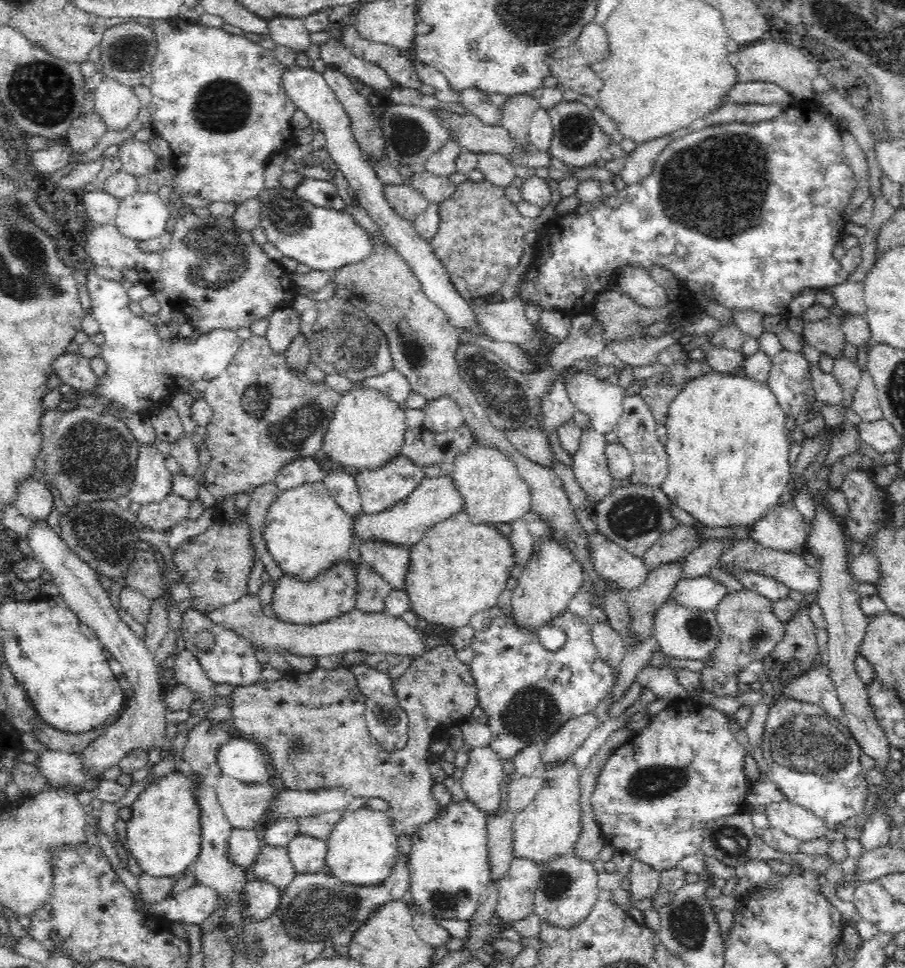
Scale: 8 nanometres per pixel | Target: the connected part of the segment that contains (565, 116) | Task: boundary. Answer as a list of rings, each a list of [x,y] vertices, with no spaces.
[[[565,99],[548,110],[552,123],[554,123],[554,136],[552,136],[549,154],[563,161],[568,169],[584,169],[595,166],[596,160],[601,159],[600,152],[614,143],[612,137],[600,129],[600,125],[592,116],[592,111],[582,102]]]

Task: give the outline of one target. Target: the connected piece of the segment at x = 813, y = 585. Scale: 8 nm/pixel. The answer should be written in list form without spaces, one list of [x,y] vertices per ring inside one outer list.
[[[754,539],[749,540],[734,540],[731,545],[728,545],[719,556],[717,567],[722,572],[734,575],[740,572],[756,572],[758,574],[774,578],[790,587],[792,590],[802,593],[815,593],[819,587],[819,569],[808,565],[801,552],[784,552],[774,550],[762,546]]]

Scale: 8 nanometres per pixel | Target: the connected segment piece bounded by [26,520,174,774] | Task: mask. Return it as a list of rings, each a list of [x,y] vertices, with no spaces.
[[[46,520],[34,522],[26,536],[34,552],[33,556],[51,572],[51,581],[58,587],[68,607],[80,617],[82,623],[97,634],[97,638],[110,651],[112,658],[122,665],[123,675],[131,683],[135,693],[119,716],[111,720],[106,730],[84,749],[82,753],[84,753],[85,764],[93,772],[102,774],[107,769],[119,765],[128,752],[147,751],[152,748],[160,750],[163,758],[174,758],[174,741],[173,737],[168,738],[167,709],[166,702],[163,700],[165,682],[158,675],[155,654],[129,628],[126,621],[120,618],[118,611],[112,606],[110,595],[99,582],[96,570],[72,551]]]

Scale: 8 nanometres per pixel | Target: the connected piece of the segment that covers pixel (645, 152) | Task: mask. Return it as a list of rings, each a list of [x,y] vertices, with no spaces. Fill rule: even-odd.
[[[675,134],[660,136],[654,140],[638,144],[634,151],[625,154],[625,166],[620,177],[626,184],[636,184],[647,178],[656,164],[660,152],[670,144]]]

